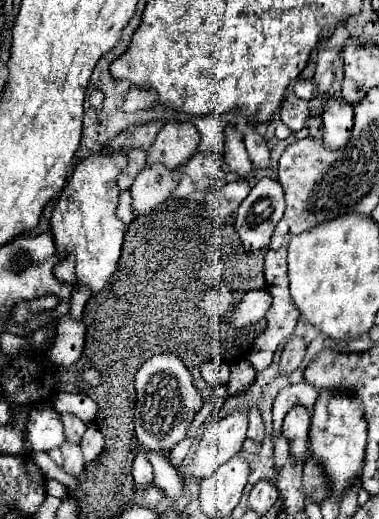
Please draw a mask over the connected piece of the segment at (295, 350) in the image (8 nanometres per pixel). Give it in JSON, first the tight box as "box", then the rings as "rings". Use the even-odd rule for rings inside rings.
{"box":[278,337,306,375],"rings":[[[298,337],[290,339],[290,341],[284,345],[282,355],[280,355],[280,363],[278,363],[280,373],[288,375],[288,373],[292,373],[296,367],[300,367],[300,363],[302,363],[302,359],[304,359],[304,353],[306,353],[306,341],[304,341],[304,339],[298,339]]]}

